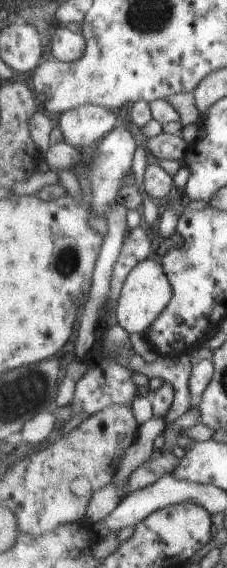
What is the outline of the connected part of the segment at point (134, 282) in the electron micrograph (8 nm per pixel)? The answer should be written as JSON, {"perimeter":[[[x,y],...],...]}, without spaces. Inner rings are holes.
{"perimeter":[[[151,259],[139,262],[128,275],[116,304],[117,320],[128,333],[146,334],[173,299],[173,284],[161,263]]]}

